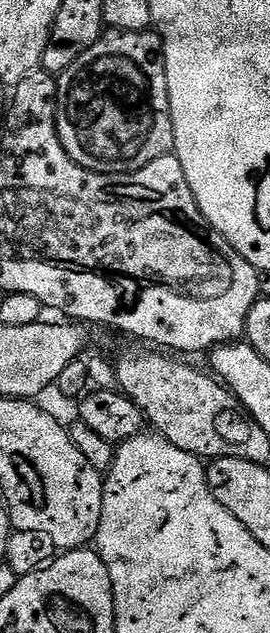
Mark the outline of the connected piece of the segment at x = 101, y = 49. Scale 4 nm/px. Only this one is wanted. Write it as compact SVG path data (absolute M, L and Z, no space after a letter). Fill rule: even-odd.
M122 29L102 32L100 39L57 77L56 106L59 139L67 155L91 171L130 173L139 167L147 167L147 163L155 159L170 156L173 153L173 120L160 33Z

